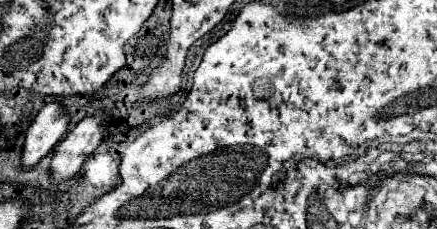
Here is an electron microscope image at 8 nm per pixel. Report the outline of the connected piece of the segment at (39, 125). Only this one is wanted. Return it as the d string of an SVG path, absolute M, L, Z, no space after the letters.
M47 103L27 129L21 167L33 169L53 147L63 139L69 125L69 115L63 113L59 103Z

